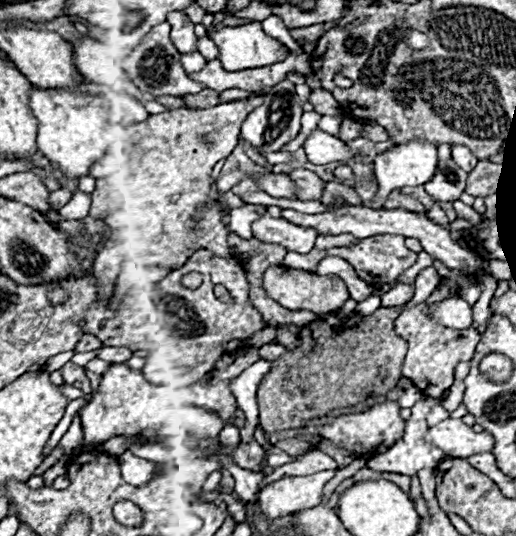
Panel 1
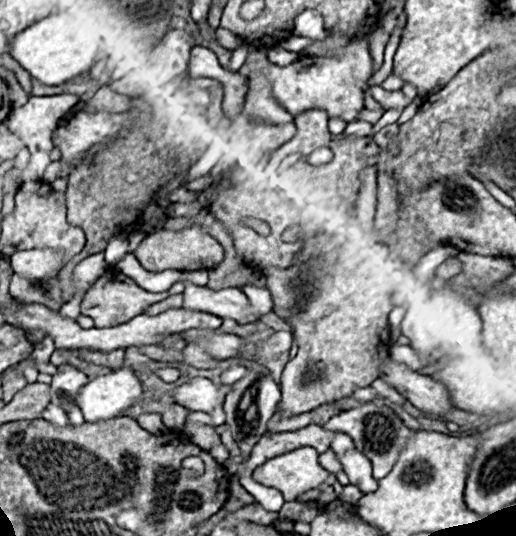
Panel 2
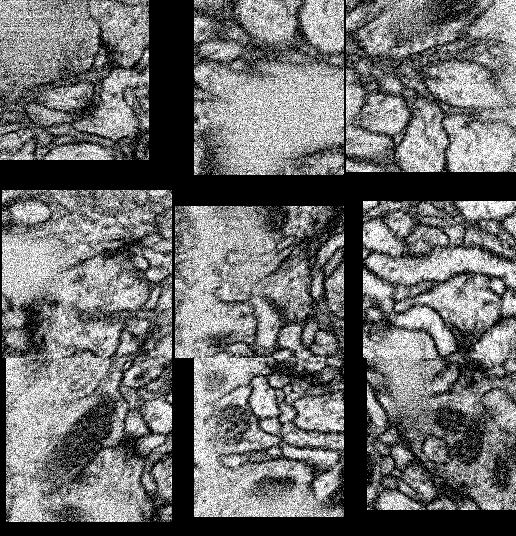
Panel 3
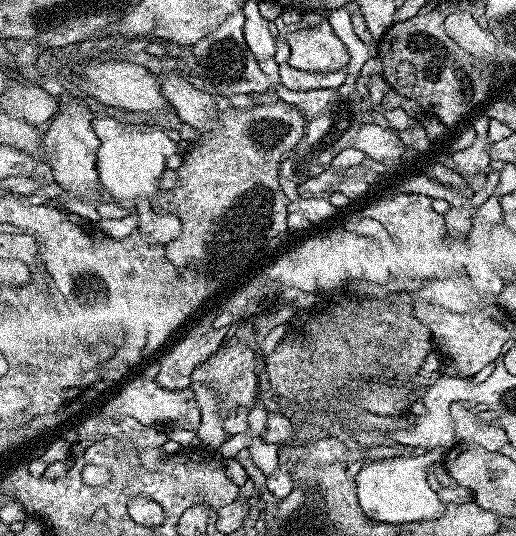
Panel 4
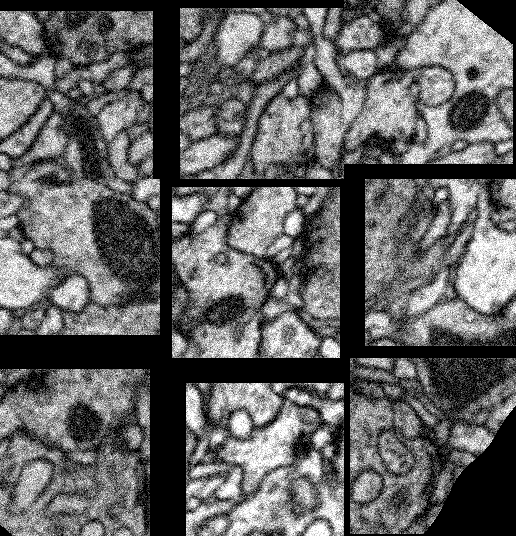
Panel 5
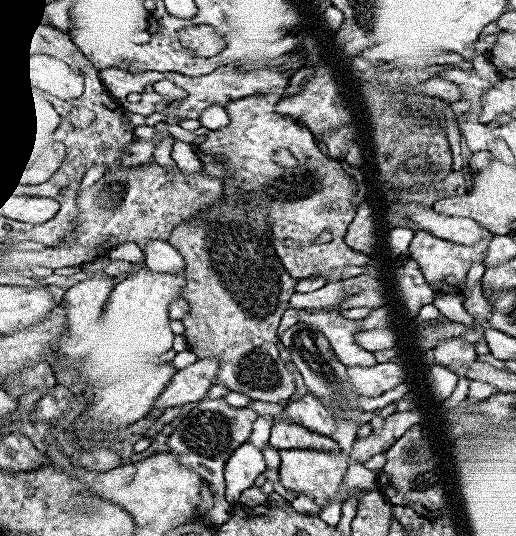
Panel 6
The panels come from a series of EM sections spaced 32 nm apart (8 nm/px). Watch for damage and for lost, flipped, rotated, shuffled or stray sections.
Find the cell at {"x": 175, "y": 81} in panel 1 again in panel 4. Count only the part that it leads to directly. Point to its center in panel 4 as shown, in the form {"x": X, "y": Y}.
{"x": 224, "y": 58}

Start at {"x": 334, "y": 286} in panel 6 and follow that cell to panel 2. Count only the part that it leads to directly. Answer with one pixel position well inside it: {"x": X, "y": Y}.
{"x": 229, "y": 302}

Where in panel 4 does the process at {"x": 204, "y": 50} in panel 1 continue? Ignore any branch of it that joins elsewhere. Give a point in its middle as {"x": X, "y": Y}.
{"x": 282, "y": 52}

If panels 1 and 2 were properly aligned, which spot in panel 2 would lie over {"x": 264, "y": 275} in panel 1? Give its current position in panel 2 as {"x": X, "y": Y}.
{"x": 223, "y": 256}

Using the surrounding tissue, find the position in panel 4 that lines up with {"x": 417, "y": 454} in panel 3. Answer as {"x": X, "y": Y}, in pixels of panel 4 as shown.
{"x": 391, "y": 83}

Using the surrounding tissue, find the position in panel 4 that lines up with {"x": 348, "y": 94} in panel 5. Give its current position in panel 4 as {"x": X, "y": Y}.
{"x": 454, "y": 290}

